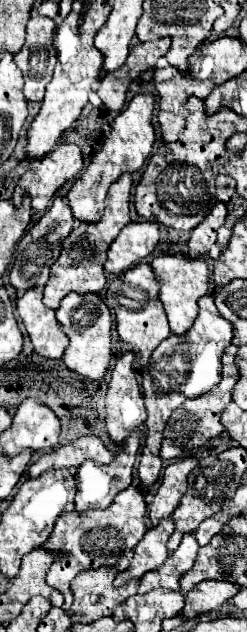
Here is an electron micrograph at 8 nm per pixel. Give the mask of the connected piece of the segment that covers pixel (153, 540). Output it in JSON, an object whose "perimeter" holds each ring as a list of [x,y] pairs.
{"perimeter":[[[170,518],[160,520],[160,524],[156,528],[148,530],[144,534],[144,538],[138,542],[138,546],[134,548],[134,558],[132,558],[128,570],[124,570],[116,576],[114,586],[122,586],[128,580],[138,580],[148,570],[154,570],[156,566],[160,566],[168,556],[166,542],[172,532],[174,532],[174,524]]]}

